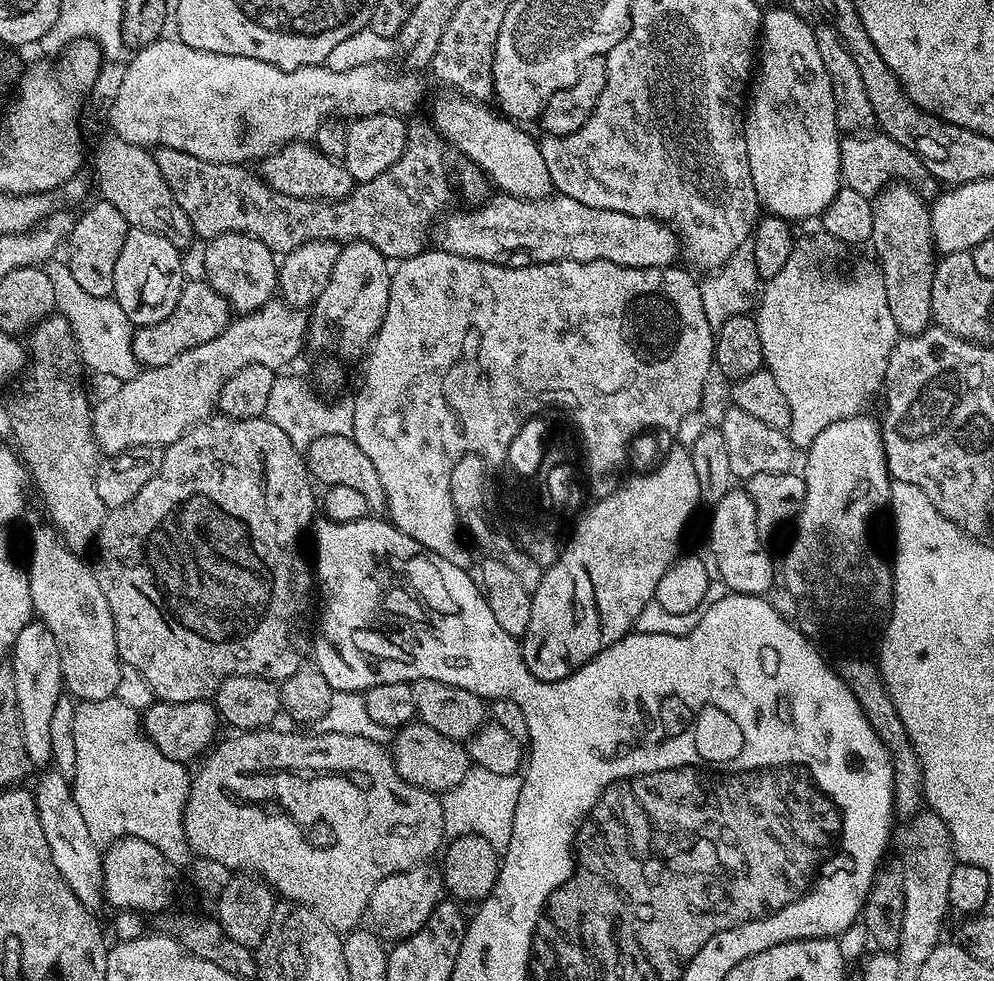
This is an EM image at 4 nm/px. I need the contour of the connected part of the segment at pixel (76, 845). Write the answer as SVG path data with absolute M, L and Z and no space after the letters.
M55 768L47 769L36 782L32 793L38 818L49 843L54 866L58 867L63 880L74 890L75 897L90 911L97 911L104 904L103 851L90 837L90 830L83 821L78 804L74 800L69 779Z

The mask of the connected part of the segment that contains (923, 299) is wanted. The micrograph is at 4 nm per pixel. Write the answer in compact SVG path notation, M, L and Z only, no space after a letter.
M893 182L885 186L874 197L874 230L870 248L876 251L876 260L880 263L878 275L884 282L886 302L890 304L890 315L900 336L913 336L923 332L933 323L932 318L932 283L938 263L938 253L932 239L932 213L929 205L920 198L919 192L907 182Z

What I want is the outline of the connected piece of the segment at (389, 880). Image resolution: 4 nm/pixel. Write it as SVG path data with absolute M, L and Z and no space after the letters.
M432 864L412 867L387 875L374 886L366 913L369 925L386 942L399 942L421 929L440 903L443 891L443 873Z

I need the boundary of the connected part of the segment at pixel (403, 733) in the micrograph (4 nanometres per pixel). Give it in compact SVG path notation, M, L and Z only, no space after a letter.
M419 720L404 725L395 733L390 755L395 763L396 773L404 781L438 794L443 794L456 786L470 767L467 747L461 741L439 734L433 727L426 726Z

